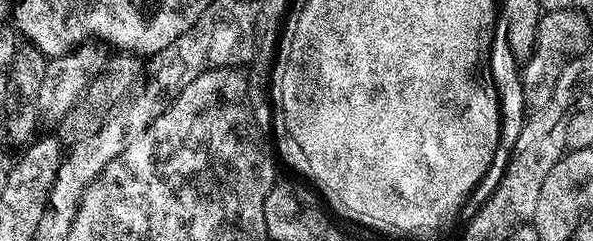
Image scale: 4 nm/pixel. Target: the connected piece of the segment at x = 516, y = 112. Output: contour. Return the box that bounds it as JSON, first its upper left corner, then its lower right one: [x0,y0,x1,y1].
[461,23,528,215]

